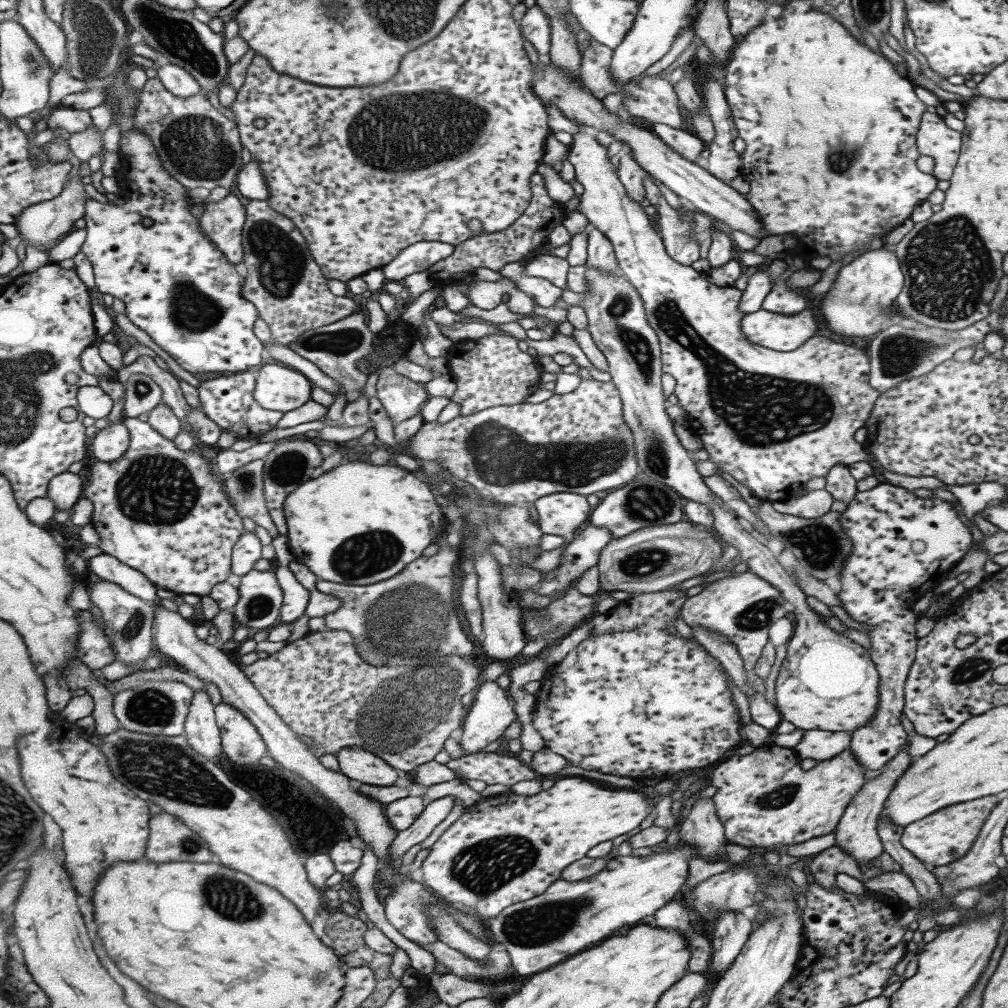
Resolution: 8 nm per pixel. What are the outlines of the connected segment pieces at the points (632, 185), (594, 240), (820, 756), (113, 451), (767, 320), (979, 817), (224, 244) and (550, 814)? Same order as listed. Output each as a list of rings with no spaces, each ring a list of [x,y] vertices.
[[[622,148],[619,151],[619,160],[617,160],[617,178],[623,185],[625,194],[635,202],[640,204],[644,198],[644,186],[642,185],[642,178],[648,178],[649,173],[635,162],[633,155],[627,148]]]
[[[593,228],[587,232],[585,267],[595,268],[611,276],[622,275],[609,240]]]
[[[809,730],[803,732],[799,744],[793,748],[799,760],[813,758],[813,760],[827,760],[839,754],[841,750],[849,746],[849,734],[847,732],[827,732],[827,730]]]
[[[116,422],[95,433],[90,452],[99,461],[113,462],[129,450],[130,444],[129,427],[124,422]]]
[[[763,309],[744,314],[739,330],[751,344],[789,352],[799,348],[807,339],[816,336],[819,320],[809,309],[784,315]]]
[[[975,798],[971,802],[961,802],[957,806],[945,806],[921,820],[912,822],[902,828],[900,843],[918,861],[925,865],[940,867],[961,858],[973,844],[985,816],[995,806],[997,798]]]
[[[224,194],[224,197],[213,204],[204,206],[199,216],[201,231],[209,236],[229,263],[236,265],[243,262],[243,227],[246,219],[246,208],[241,206],[235,195]]]
[[[563,778],[563,780],[557,780],[547,792],[541,790],[541,792],[535,794],[535,796],[519,796],[519,794],[511,794],[508,790],[497,796],[480,798],[474,806],[465,809],[463,815],[455,820],[453,824],[450,824],[441,833],[441,836],[430,846],[429,854],[421,863],[416,877],[441,900],[455,904],[459,908],[473,909],[479,918],[485,920],[491,918],[491,916],[494,917],[500,910],[503,910],[509,905],[539,896],[552,882],[555,882],[559,878],[560,872],[570,862],[585,857],[586,852],[596,844],[605,842],[606,840],[613,840],[613,838],[617,838],[617,836],[621,836],[621,834],[627,834],[629,830],[633,830],[633,828],[639,826],[639,823],[643,822],[643,819],[647,818],[649,813],[654,812],[656,802],[656,798],[647,799],[647,796],[642,792],[607,790],[607,788],[595,786],[595,784],[589,782],[589,780],[579,780],[579,778]]]

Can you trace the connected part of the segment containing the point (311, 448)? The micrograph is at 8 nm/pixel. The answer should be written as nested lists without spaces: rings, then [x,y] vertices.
[[[285,441],[280,442],[267,456],[264,456],[264,465],[262,466],[262,489],[269,516],[276,526],[278,534],[286,536],[287,527],[284,521],[282,504],[285,497],[303,484],[305,480],[313,478],[311,472],[318,470],[321,464],[321,454],[317,450],[314,441]]]

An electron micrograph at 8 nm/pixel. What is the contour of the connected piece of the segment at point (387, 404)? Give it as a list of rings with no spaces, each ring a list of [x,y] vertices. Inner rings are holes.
[[[391,366],[383,367],[377,373],[375,390],[375,398],[382,404],[386,414],[389,415],[393,424],[419,414],[417,413],[417,410],[421,409],[423,404],[429,398],[429,395],[425,393],[423,384],[413,382],[412,380],[409,380],[409,378],[397,374]]]

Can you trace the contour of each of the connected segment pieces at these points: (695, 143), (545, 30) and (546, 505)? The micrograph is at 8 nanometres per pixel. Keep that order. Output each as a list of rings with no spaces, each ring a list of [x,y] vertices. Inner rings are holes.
[[[652,123],[647,127],[657,138],[683,158],[689,159],[693,164],[704,164],[699,157],[699,152],[705,148],[706,144],[689,129],[676,129],[661,123]]]
[[[535,4],[526,8],[525,13],[517,22],[520,25],[520,33],[538,54],[539,58],[546,58],[550,45],[549,19],[543,11]]]
[[[569,491],[555,492],[538,498],[533,502],[537,512],[539,530],[542,534],[553,534],[561,539],[561,542],[568,543],[578,530],[577,526],[585,522],[590,515],[589,504],[585,501],[585,496],[573,494]]]

